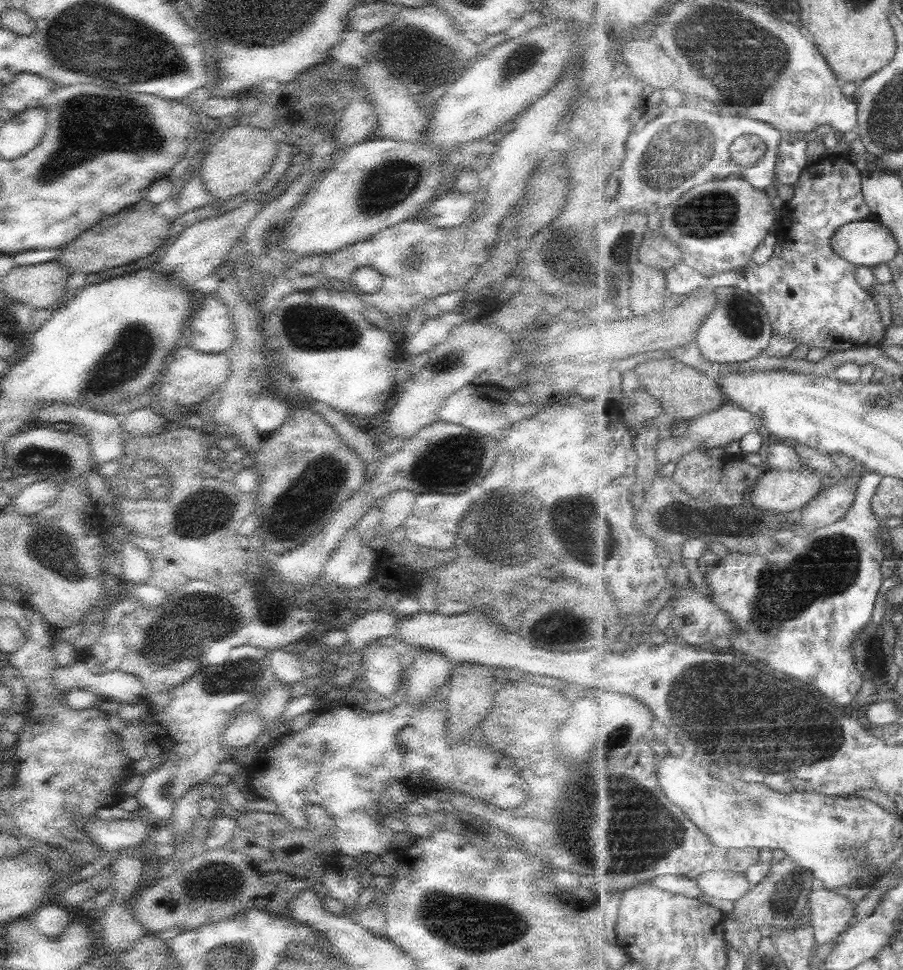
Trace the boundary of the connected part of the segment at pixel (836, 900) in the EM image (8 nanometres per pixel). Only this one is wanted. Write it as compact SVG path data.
M832 889L814 890L810 894L810 923L816 930L818 945L837 940L851 926L858 914L858 907L848 896Z

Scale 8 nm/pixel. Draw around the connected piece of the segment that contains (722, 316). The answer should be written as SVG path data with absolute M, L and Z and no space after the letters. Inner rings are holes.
M737 287L718 288L716 311L704 321L698 331L697 341L704 357L710 363L723 365L748 362L757 358L772 344L774 339L773 321L758 297Z

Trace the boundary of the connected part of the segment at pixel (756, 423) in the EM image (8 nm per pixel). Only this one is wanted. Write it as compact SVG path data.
M728 401L727 404L718 408L718 411L702 414L690 421L688 430L682 436L663 438L658 444L658 462L662 468L671 463L680 462L684 455L700 451L700 444L706 448L727 447L732 442L741 441L750 432L761 431L762 426L765 426L764 419L758 413L750 413L741 406Z

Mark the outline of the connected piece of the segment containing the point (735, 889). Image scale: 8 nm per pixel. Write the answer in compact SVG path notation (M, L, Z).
M706 872L696 880L704 892L722 900L739 901L754 887L745 873L737 872Z

